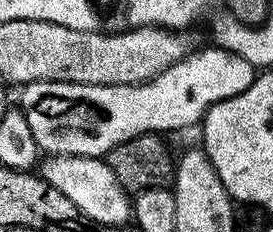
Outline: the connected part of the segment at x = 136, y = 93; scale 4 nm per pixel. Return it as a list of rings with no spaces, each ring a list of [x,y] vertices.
[[[212,46],[213,48],[201,48],[190,51],[189,55],[185,56],[177,63],[173,63],[167,70],[157,75],[155,78],[145,84],[81,84],[81,83],[63,83],[61,80],[37,80],[34,83],[24,85],[21,89],[21,104],[19,104],[20,111],[23,112],[27,118],[27,124],[31,127],[32,137],[38,149],[49,156],[83,156],[95,157],[102,159],[106,157],[110,150],[117,145],[122,145],[123,142],[130,141],[131,138],[137,136],[144,136],[148,134],[166,134],[169,130],[179,130],[187,128],[194,124],[200,125],[205,118],[205,111],[211,107],[212,104],[218,104],[220,100],[227,98],[235,98],[239,94],[243,94],[243,90],[247,90],[253,85],[255,79],[255,69],[252,64],[248,64],[243,58],[239,58],[239,54],[228,52],[227,49],[220,46]]]

